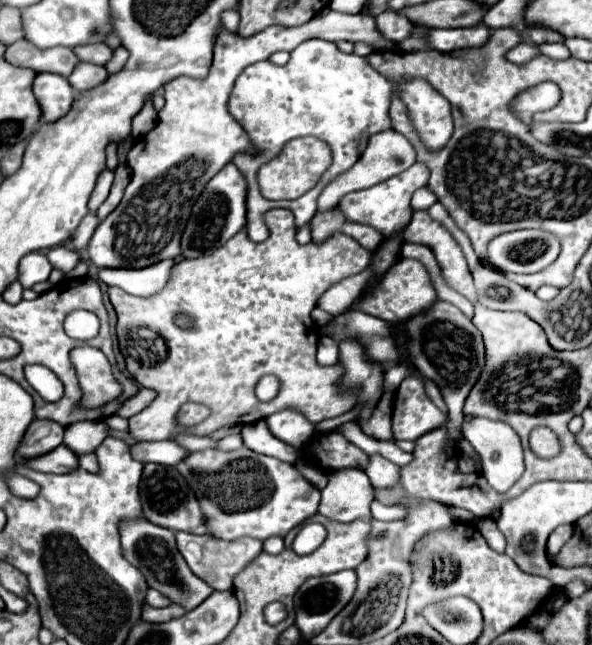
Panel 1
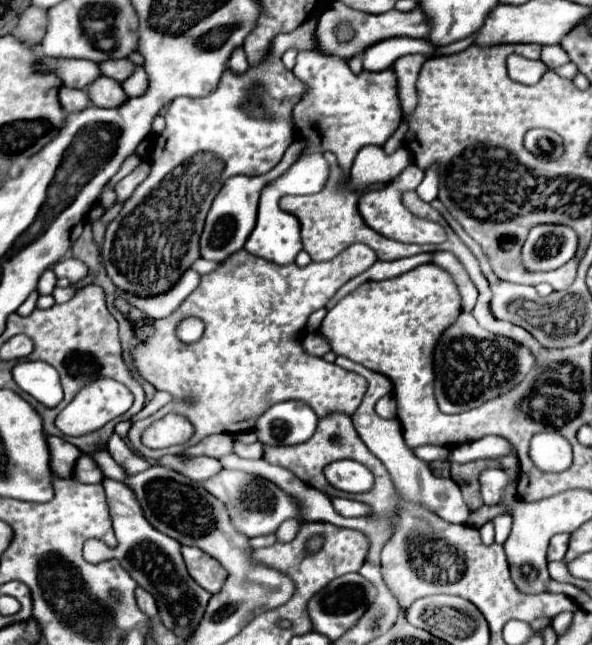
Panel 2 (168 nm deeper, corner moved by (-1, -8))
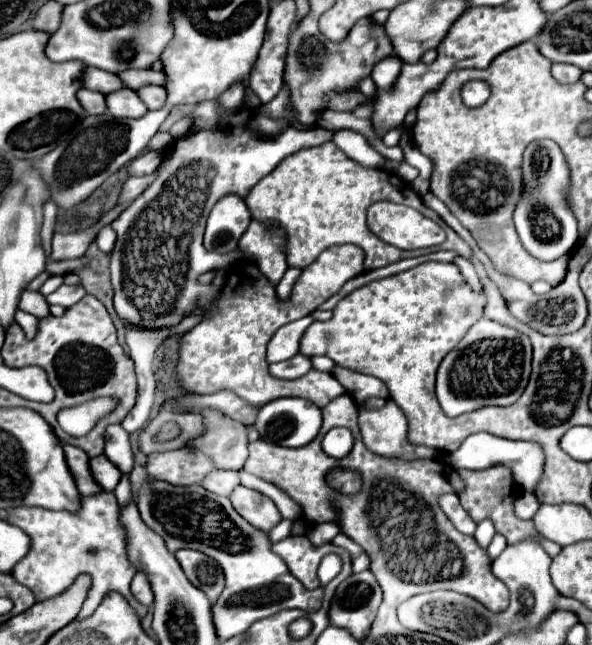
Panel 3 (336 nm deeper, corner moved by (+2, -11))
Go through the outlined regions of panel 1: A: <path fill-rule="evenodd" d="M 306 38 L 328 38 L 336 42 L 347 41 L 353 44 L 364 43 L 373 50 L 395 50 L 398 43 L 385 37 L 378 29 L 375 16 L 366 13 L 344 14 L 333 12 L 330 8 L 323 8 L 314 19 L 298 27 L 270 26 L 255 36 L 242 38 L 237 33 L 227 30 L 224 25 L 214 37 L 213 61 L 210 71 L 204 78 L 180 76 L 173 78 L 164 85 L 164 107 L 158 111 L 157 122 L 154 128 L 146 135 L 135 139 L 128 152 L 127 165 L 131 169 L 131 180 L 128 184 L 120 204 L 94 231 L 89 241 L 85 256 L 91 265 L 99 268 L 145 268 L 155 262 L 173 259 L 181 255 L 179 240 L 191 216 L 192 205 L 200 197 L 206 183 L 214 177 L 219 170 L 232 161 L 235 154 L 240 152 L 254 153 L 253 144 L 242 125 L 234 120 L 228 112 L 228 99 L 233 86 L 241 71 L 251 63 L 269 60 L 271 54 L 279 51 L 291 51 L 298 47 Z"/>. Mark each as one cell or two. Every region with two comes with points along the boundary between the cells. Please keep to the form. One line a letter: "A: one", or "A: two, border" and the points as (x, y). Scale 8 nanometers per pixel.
A: one

